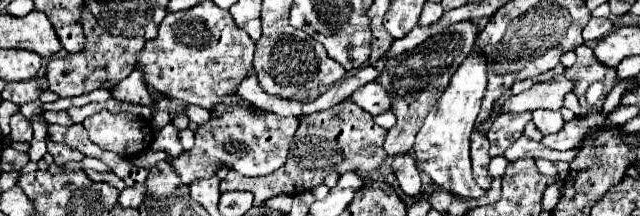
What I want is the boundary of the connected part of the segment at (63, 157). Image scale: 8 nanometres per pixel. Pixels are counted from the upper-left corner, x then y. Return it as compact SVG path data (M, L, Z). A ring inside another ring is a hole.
M47 141L47 151L53 155L53 163L59 167L63 167L69 161L83 161L85 159L85 155L79 153L77 149L71 149L67 145L57 145L51 141Z

